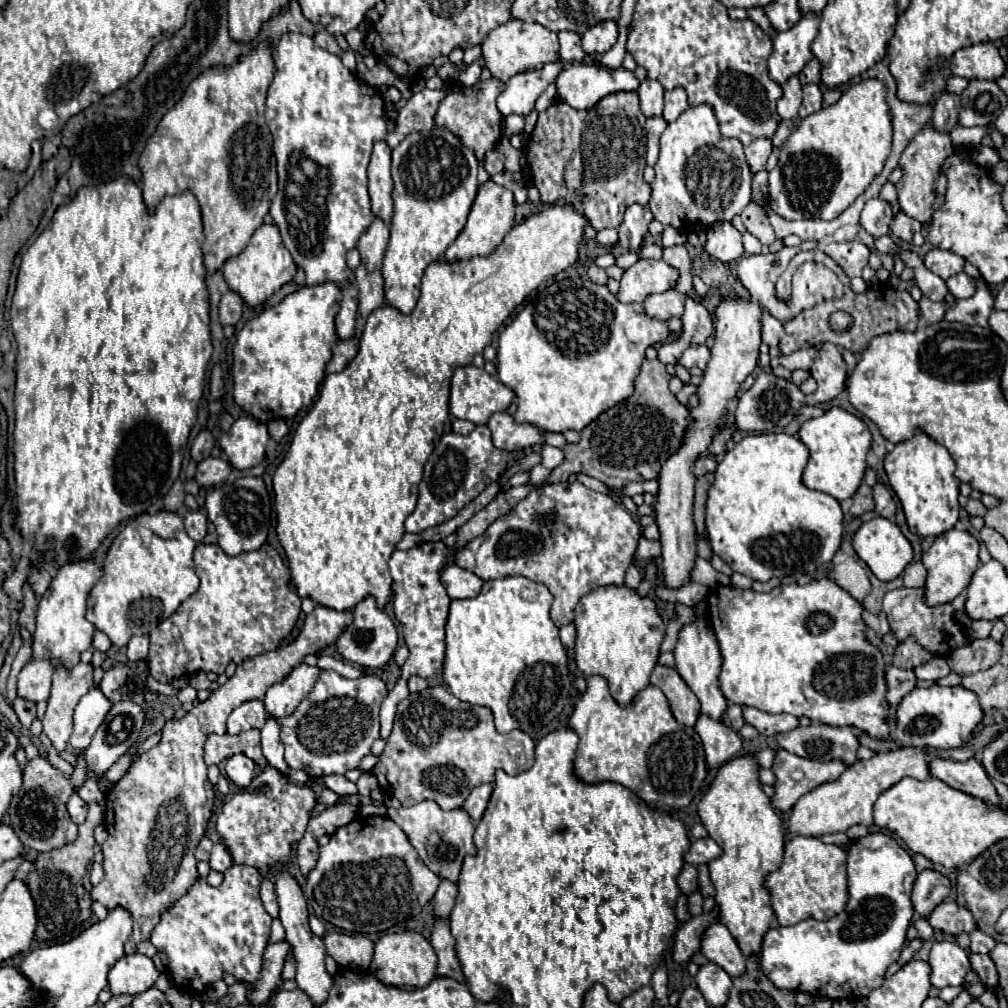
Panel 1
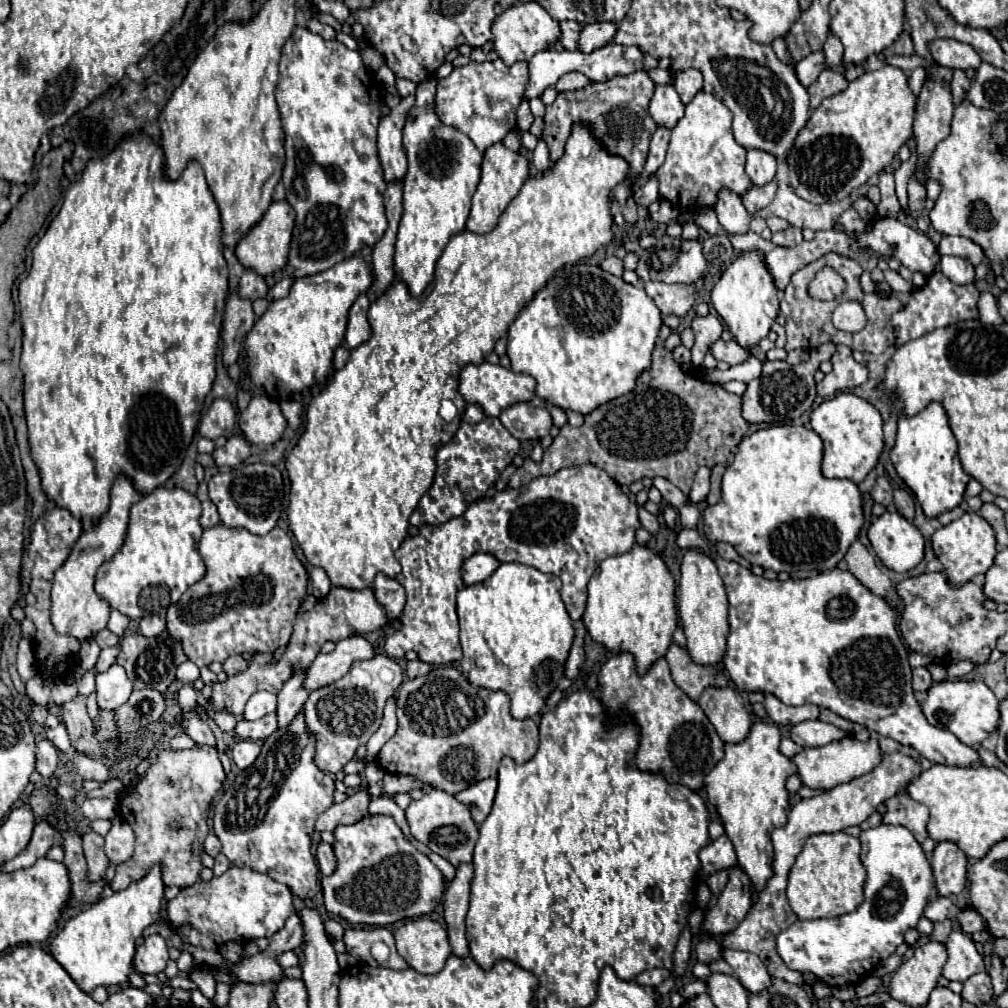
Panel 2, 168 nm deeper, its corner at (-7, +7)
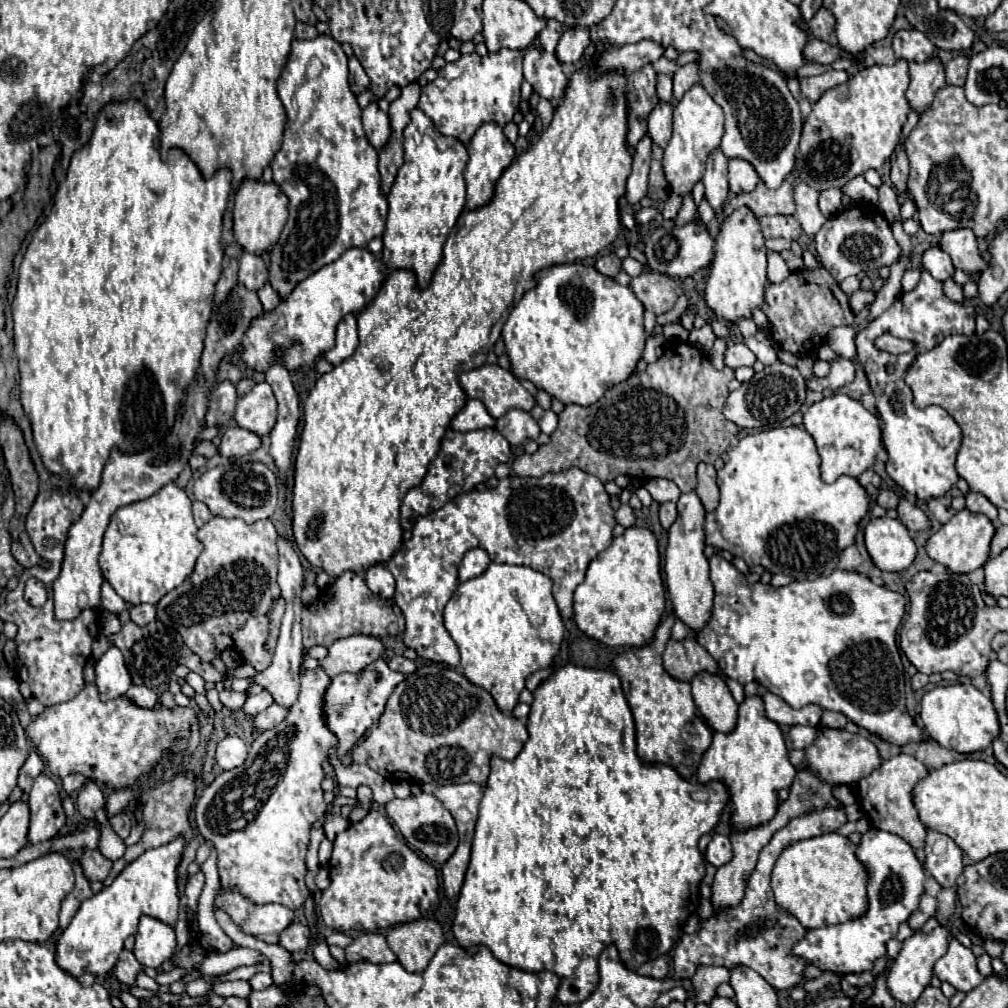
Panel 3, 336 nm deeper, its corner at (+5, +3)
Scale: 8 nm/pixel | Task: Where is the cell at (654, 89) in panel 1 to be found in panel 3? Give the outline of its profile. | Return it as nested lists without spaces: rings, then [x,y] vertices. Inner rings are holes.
[[[660,103],[648,117],[648,133],[656,145],[662,149],[668,145],[672,137],[672,107],[668,103]]]

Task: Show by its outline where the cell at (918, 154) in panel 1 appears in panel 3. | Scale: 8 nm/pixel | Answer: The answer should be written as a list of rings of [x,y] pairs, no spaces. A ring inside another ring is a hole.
[[[934,55],[930,61],[924,63],[910,63],[910,87],[906,91],[906,97],[910,101],[910,107],[916,109],[918,113],[924,113],[936,91],[946,85],[946,73],[942,61]]]

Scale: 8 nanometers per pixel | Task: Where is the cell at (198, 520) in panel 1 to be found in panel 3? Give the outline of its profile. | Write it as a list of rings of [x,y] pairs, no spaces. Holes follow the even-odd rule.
[[[194,501],[194,521],[196,521],[196,525],[198,527],[202,527],[206,521],[210,521],[212,519],[212,513],[210,513],[210,509],[204,505],[204,503],[200,503],[200,501]]]

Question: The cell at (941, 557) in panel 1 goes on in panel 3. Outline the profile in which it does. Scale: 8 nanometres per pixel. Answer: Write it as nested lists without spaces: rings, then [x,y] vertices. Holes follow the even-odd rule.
[[[962,509],[928,539],[926,551],[934,561],[946,565],[952,573],[970,573],[986,563],[994,533],[994,521],[982,513],[970,513],[968,509]]]

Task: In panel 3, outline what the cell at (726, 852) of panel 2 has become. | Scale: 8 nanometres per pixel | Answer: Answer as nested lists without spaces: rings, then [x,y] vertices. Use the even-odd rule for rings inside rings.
[[[714,835],[708,851],[706,851],[706,861],[720,867],[724,863],[728,863],[732,859],[732,845],[730,845],[730,837],[728,835]]]

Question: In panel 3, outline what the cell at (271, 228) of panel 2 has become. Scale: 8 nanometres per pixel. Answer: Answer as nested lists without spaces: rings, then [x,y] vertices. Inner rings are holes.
[[[242,179],[232,193],[232,213],[234,213],[234,237],[238,245],[246,251],[262,255],[270,251],[272,245],[278,241],[286,217],[288,217],[288,197],[278,189],[278,183],[266,183],[262,179]]]

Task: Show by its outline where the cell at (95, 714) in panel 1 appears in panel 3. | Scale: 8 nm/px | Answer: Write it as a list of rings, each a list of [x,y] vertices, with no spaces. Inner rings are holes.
[[[110,647],[96,663],[96,685],[102,701],[112,701],[124,695],[130,687],[130,673],[126,669],[122,651],[118,647]]]

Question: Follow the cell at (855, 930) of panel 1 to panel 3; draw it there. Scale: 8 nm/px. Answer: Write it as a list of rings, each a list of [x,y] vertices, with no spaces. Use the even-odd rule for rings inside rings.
[[[870,829],[868,833],[864,833],[856,855],[866,865],[870,875],[870,907],[866,915],[840,925],[812,929],[802,941],[792,947],[792,955],[804,957],[808,963],[818,965],[822,971],[842,975],[870,971],[876,959],[886,953],[886,941],[896,937],[900,923],[904,923],[918,909],[920,895],[924,893],[924,867],[916,859],[914,849],[902,837],[882,829]]]

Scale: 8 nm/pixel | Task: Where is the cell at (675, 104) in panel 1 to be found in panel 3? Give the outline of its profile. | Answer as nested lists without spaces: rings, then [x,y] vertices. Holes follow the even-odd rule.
[[[694,61],[694,63],[682,65],[682,67],[676,71],[676,75],[674,75],[674,99],[680,101],[682,95],[684,95],[694,83],[698,83],[698,81],[700,81],[700,77],[698,77],[698,63]]]

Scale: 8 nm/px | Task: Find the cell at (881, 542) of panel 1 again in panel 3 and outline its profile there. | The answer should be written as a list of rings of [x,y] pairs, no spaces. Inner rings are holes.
[[[872,519],[864,529],[864,539],[874,565],[882,571],[904,571],[916,557],[910,531],[898,519]]]

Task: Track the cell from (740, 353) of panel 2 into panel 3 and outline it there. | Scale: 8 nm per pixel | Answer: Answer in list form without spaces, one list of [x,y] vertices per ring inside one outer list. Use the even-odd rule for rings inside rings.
[[[734,343],[726,349],[726,365],[732,367],[732,369],[738,369],[742,365],[748,365],[752,367],[756,363],[756,355],[744,345],[744,343]]]

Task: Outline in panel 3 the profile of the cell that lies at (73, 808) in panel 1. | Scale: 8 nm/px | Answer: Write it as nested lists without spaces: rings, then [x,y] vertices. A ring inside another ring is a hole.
[[[86,781],[82,785],[82,789],[78,791],[76,795],[76,809],[78,813],[84,817],[84,819],[94,819],[96,817],[96,811],[102,809],[106,805],[106,799],[104,799],[104,793],[100,791],[100,787],[94,783],[94,781]]]

